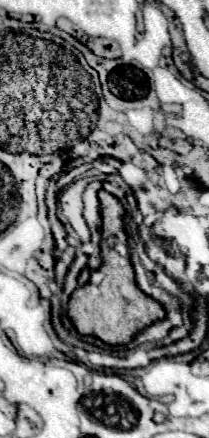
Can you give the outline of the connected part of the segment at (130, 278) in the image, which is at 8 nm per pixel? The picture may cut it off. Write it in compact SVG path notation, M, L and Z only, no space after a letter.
M106 190L98 192L100 198L100 210L102 210L102 272L106 278L100 286L82 286L72 292L68 302L68 318L72 320L74 328L82 336L96 336L108 346L120 346L128 344L138 332L142 332L146 326L150 326L156 320L162 320L166 316L160 302L146 296L136 280L134 280L134 268L130 264L130 252L128 252L128 238L124 232L124 208L122 204L108 194Z

